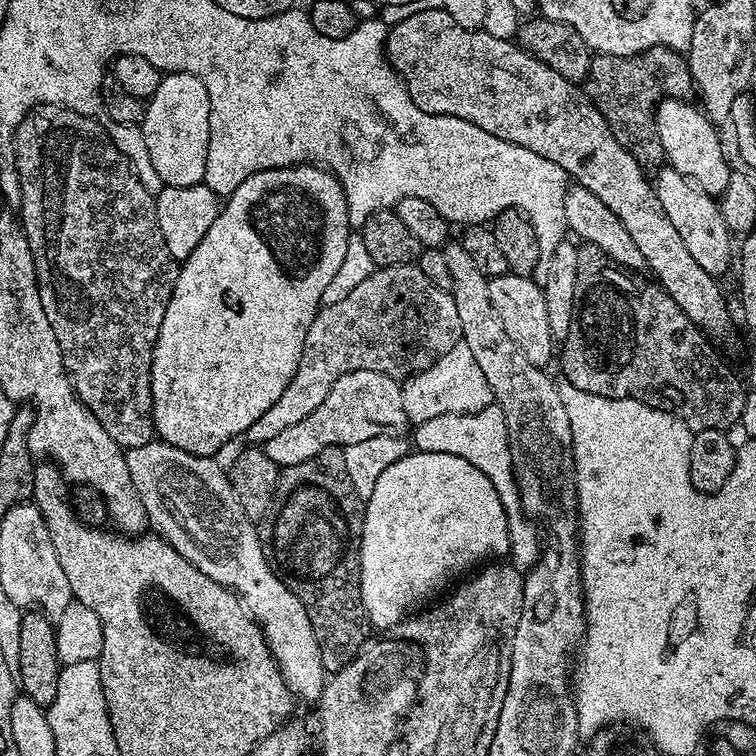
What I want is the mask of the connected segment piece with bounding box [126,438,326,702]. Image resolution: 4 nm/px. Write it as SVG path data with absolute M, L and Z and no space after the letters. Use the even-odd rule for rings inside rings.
M159 438L126 452L130 478L138 498L142 498L151 527L182 558L198 566L206 578L214 578L214 582L239 596L253 620L264 629L266 642L293 697L297 701L319 701L326 673L314 626L310 626L310 614L306 614L306 606L288 589L287 583L276 577L277 569L268 565L264 544L256 533L257 525L246 514L242 502L238 502L228 473L223 467L220 469L218 461L178 450L178 446L170 446Z

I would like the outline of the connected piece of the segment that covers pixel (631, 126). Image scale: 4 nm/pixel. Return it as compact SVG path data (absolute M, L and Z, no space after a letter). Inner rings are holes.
M648 48L638 56L593 55L582 87L602 118L606 118L610 130L614 130L614 138L648 170L664 160L656 129L657 104L665 98L688 98L694 92L688 61L672 48Z

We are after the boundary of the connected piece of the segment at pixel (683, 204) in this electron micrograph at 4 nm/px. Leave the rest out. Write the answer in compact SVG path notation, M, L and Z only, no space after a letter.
M670 166L661 167L657 174L654 178L654 187L658 200L669 215L674 230L681 235L686 250L690 250L694 262L698 262L702 270L706 270L711 276L721 277L721 273L734 264L734 236L728 231L722 218L717 197L706 194L706 190L702 190L693 180L687 180Z

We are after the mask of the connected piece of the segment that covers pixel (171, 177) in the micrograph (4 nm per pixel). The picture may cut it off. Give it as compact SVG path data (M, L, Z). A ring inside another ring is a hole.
M170 72L160 77L158 90L146 102L144 110L144 148L148 151L148 160L156 171L161 185L170 188L189 188L204 183L206 174L206 154L212 133L212 107L210 94L206 94L206 86L202 86L202 78L185 72Z

